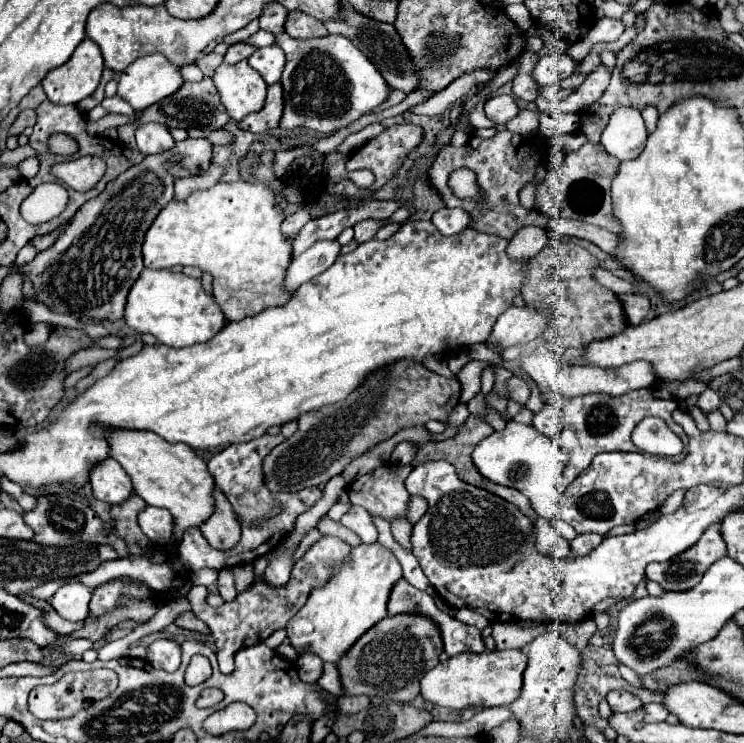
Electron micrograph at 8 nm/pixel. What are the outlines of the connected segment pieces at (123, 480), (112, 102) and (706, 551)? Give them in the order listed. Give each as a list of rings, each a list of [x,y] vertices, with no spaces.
[[[105,458],[89,468],[89,484],[97,500],[107,504],[119,504],[131,494],[131,480],[125,470],[113,458]]]
[[[119,96],[105,98],[105,100],[101,102],[101,106],[103,106],[107,112],[111,112],[111,114],[123,114],[123,116],[133,116],[133,114],[135,114],[135,110],[133,110],[127,102],[119,100]]]
[[[717,522],[711,524],[703,532],[699,542],[687,552],[681,552],[679,556],[675,556],[675,560],[649,564],[645,574],[649,580],[655,580],[669,592],[691,590],[695,584],[699,584],[705,570],[723,554],[727,554],[727,546],[721,536],[721,522]]]

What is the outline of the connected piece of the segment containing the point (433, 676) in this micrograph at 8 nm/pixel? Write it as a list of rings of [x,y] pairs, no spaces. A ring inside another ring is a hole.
[[[495,650],[495,652],[463,652],[439,662],[421,678],[421,696],[437,706],[451,710],[491,708],[511,704],[523,686],[523,672],[527,668],[527,654],[523,650]]]

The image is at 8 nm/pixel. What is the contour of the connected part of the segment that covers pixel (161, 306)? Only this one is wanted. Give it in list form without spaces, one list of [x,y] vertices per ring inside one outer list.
[[[143,268],[135,284],[131,286],[123,320],[133,332],[153,334],[159,344],[173,348],[185,348],[199,342],[207,342],[227,324],[215,298],[203,292],[201,280],[171,270],[149,268]]]

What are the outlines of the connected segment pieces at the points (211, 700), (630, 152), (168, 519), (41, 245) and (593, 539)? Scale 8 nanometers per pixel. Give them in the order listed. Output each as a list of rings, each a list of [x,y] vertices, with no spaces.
[[[205,688],[195,704],[197,708],[209,708],[209,706],[215,706],[219,700],[223,700],[223,692],[219,692],[217,688]]]
[[[629,106],[617,108],[601,134],[601,144],[605,150],[619,160],[631,160],[639,156],[639,152],[645,148],[645,140],[647,128],[643,116],[637,108]]]
[[[147,506],[139,512],[139,526],[149,540],[155,544],[165,544],[173,534],[173,516],[163,508]]]
[[[59,226],[57,230],[53,230],[53,232],[49,232],[47,236],[35,236],[35,240],[31,240],[31,242],[35,244],[35,248],[37,248],[37,252],[39,252],[39,250],[45,250],[45,248],[49,248],[49,246],[51,246],[51,244],[55,242],[55,238],[57,238],[57,236],[59,236],[59,234],[63,232],[63,230],[65,230],[65,228],[63,228],[63,226]]]
[[[589,532],[589,534],[579,534],[577,538],[571,540],[571,550],[581,556],[581,554],[585,554],[585,552],[591,552],[591,548],[599,546],[601,540],[603,540],[601,534],[593,534],[593,532]]]

